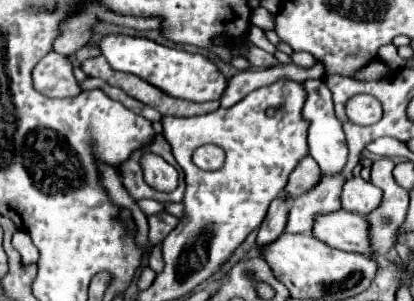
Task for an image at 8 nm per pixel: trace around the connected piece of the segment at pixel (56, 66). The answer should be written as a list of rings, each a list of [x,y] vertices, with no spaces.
[[[48,53],[32,71],[34,89],[48,97],[72,97],[80,93],[72,73],[72,63],[66,55]]]

